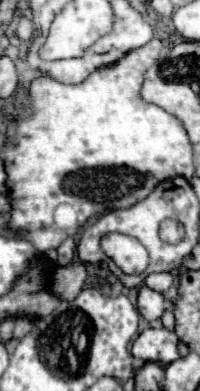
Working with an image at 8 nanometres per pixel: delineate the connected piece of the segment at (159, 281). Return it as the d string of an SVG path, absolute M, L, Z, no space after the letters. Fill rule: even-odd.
M150 274L146 276L146 286L156 292L166 292L174 282L172 274Z

